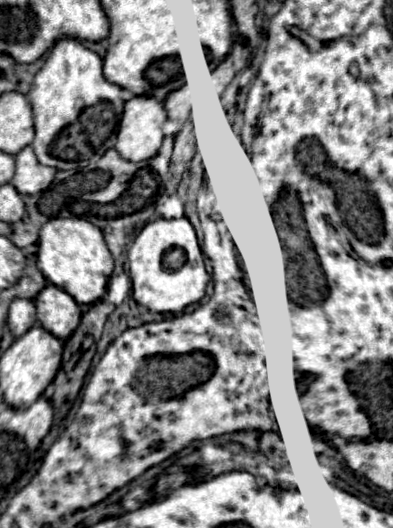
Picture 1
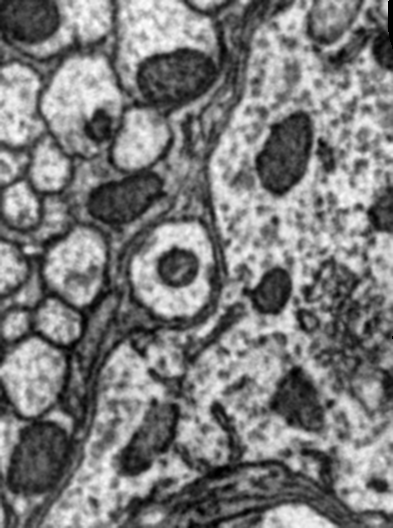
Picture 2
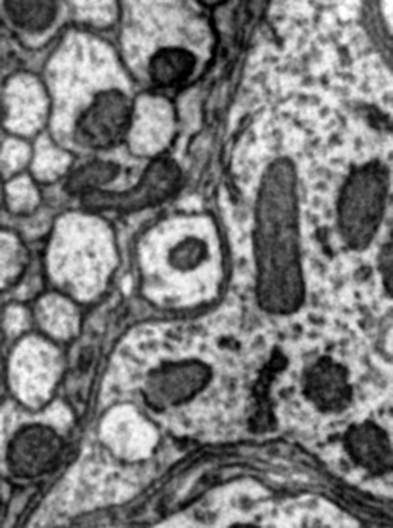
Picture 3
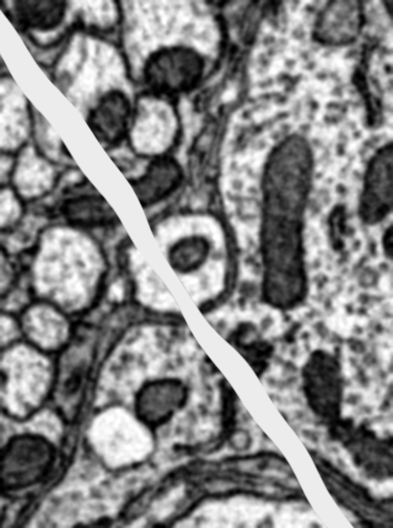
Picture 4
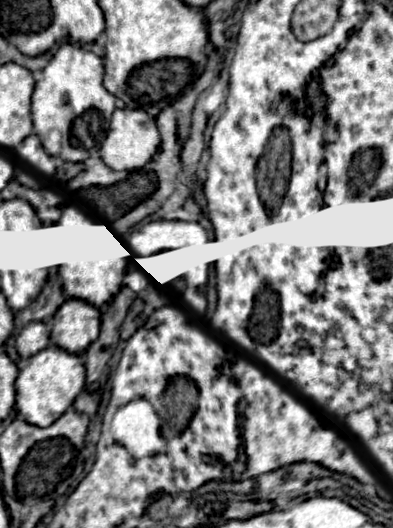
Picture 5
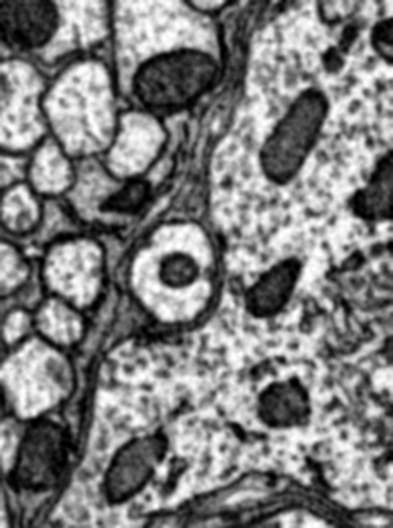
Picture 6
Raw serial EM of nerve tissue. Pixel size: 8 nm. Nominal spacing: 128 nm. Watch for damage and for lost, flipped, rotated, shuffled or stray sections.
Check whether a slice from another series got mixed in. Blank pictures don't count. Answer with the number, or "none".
none

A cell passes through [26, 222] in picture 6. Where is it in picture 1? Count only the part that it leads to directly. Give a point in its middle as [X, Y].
[7, 205]

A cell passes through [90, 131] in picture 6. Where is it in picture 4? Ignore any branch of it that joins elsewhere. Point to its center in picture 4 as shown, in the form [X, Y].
[91, 67]

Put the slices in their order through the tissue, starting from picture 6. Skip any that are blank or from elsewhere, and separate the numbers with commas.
6, 2, 5, 4, 3, 1

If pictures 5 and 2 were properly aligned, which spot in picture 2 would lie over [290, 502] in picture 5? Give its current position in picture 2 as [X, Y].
[274, 492]

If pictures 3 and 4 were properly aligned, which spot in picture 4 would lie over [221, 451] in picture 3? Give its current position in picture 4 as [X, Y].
[213, 457]

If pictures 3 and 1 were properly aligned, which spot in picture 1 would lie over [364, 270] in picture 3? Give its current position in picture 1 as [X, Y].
[387, 263]

